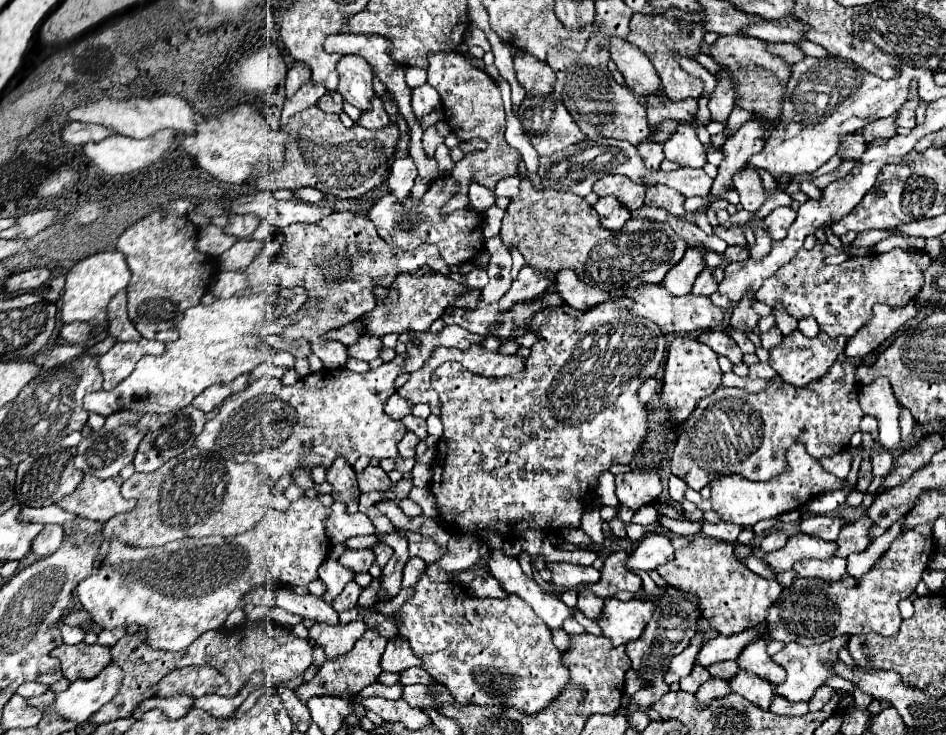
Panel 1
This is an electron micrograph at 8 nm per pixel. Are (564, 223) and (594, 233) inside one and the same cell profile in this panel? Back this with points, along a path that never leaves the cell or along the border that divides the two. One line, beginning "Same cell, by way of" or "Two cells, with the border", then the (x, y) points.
Same cell, by way of (580, 237)

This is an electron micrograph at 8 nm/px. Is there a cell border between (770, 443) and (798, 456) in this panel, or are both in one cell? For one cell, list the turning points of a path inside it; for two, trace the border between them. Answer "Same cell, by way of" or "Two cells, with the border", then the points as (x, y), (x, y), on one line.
Two cells, with the border (757, 481), (772, 480), (772, 477), (780, 476), (780, 473), (787, 470), (786, 453), (794, 443), (804, 444), (812, 457), (821, 460)

